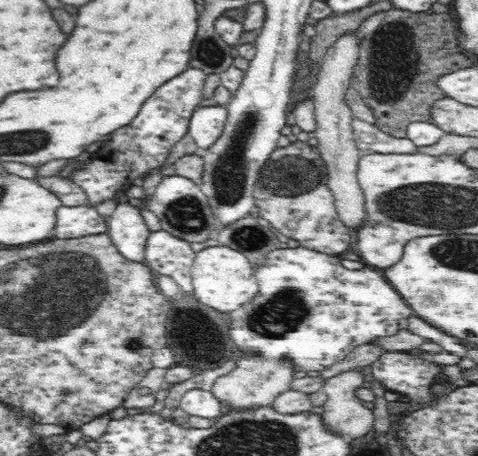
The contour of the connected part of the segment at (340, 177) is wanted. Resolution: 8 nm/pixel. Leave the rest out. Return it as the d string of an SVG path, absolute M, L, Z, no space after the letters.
M348 30L340 34L334 40L334 44L327 48L310 90L310 95L315 99L317 127L314 132L318 140L317 150L320 150L326 167L326 183L336 199L336 209L340 220L348 228L352 228L352 231L356 226L360 226L366 217L365 197L357 180L357 165L361 158L360 149L353 136L352 109L344 101L360 54L360 43L356 31Z

